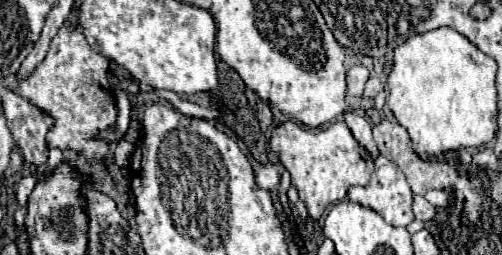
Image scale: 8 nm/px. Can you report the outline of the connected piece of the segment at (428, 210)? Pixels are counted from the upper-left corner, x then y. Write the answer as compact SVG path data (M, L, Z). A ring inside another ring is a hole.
M421 195L413 197L413 213L419 221L431 221L435 217L435 207Z

